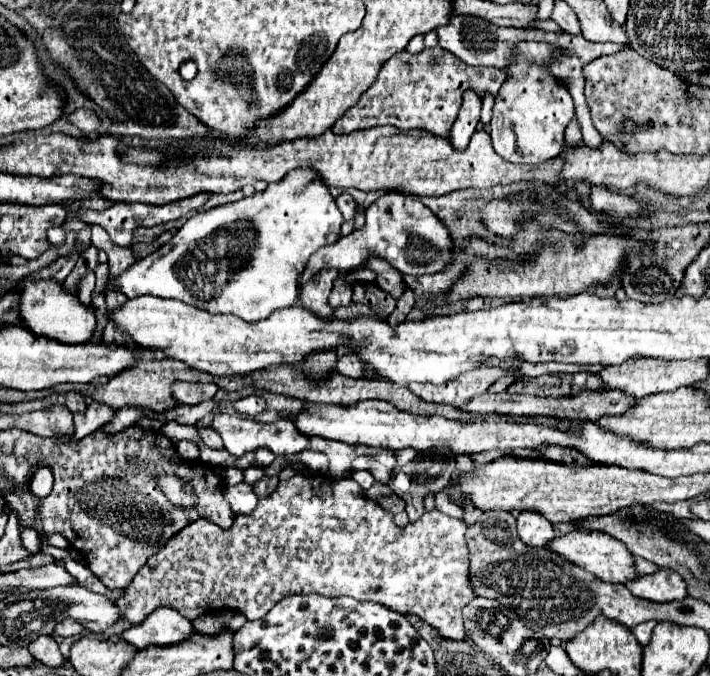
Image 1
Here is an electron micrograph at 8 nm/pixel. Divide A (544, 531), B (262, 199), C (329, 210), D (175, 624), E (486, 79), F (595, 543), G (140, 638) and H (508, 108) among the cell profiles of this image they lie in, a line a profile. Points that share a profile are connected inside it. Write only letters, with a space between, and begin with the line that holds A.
A
B C
D G
E
F
H

